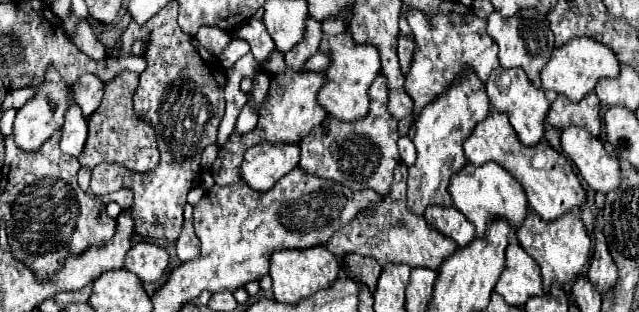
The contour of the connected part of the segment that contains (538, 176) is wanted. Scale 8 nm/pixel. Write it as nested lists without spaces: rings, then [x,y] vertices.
[[[491,110],[487,118],[479,122],[471,136],[463,142],[463,152],[465,158],[475,166],[485,164],[487,160],[493,160],[503,166],[523,186],[529,208],[535,210],[545,222],[551,222],[565,212],[579,210],[579,206],[585,204],[585,190],[581,188],[579,178],[571,170],[571,162],[559,152],[555,152],[545,140],[533,148],[525,148],[519,142],[515,130],[511,128],[507,114],[503,112]]]

